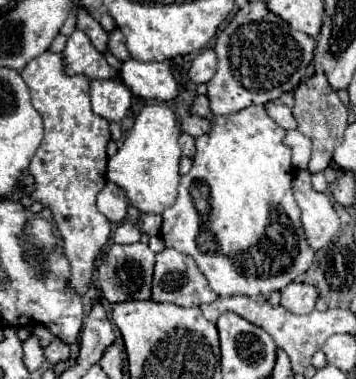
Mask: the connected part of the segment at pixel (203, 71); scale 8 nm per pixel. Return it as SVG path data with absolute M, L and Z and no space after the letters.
M207 48L205 52L201 52L193 62L191 62L191 68L189 68L189 80L193 84L203 84L203 82L209 82L213 78L217 70L217 54Z

